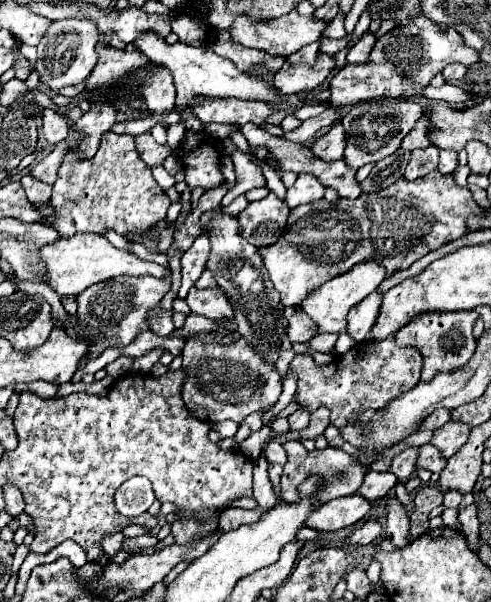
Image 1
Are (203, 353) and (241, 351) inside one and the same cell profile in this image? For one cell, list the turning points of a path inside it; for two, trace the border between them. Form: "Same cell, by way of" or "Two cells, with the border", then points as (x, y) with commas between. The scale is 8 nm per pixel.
Same cell, by way of (222, 355)

